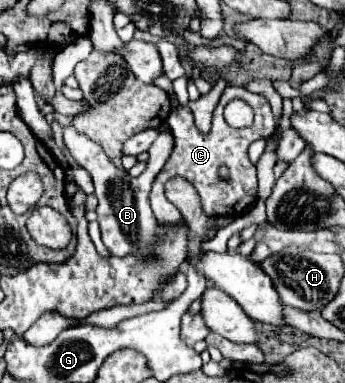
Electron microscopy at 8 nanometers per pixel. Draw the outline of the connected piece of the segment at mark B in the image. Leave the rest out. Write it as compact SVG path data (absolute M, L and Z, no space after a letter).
M71 125L65 127L63 139L65 145L69 149L69 153L73 155L73 159L93 177L95 183L95 197L99 201L97 205L97 221L101 227L101 235L103 235L103 243L109 249L109 253L113 257L127 257L127 255L135 255L139 261L151 261L155 259L155 245L157 245L157 233L159 233L159 225L157 219L153 217L151 205L149 205L149 191L151 191L151 183L155 179L155 175L163 169L165 161L169 159L169 153L173 151L173 137L161 127L159 129L161 135L157 137L157 141L151 145L149 149L149 163L147 169L137 177L137 179L127 179L125 181L125 171L119 171L103 153L103 149L91 141L89 137L77 133Z

